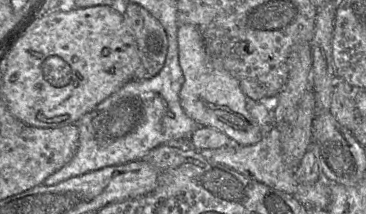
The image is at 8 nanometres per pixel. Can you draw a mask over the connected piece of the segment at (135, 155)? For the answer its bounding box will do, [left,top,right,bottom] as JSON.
[44,37,199,185]

